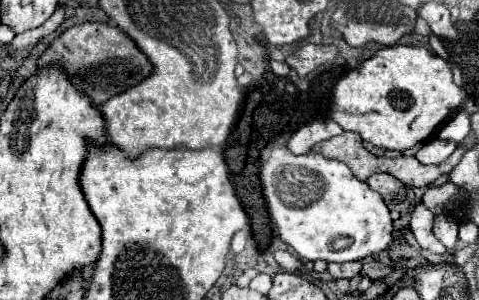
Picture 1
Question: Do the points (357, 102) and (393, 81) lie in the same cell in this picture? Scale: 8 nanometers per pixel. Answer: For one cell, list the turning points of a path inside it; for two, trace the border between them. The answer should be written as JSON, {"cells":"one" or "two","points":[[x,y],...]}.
{"cells":"one","points":[[372,88]]}

